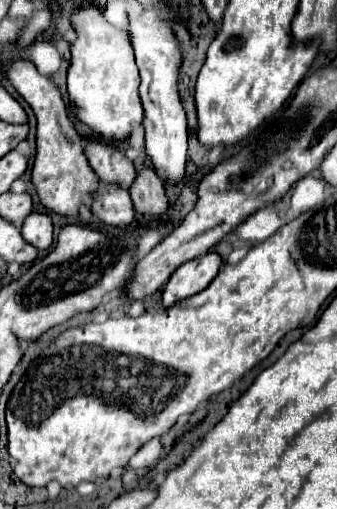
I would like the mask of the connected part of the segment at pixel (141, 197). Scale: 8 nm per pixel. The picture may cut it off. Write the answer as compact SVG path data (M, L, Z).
M145 158L141 170L137 172L131 188L131 200L139 214L163 214L167 212L167 198L163 190L163 182L155 174L149 158Z

